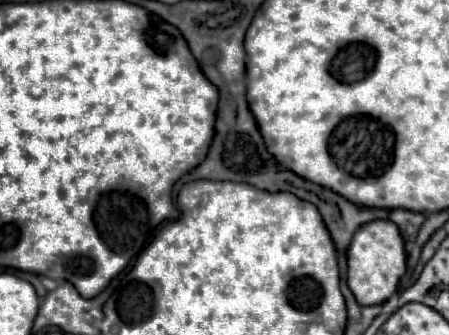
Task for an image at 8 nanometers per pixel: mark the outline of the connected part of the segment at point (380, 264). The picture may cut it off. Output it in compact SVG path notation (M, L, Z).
M376 219L362 225L348 247L348 287L360 305L384 303L406 273L406 249L398 227L390 219Z

